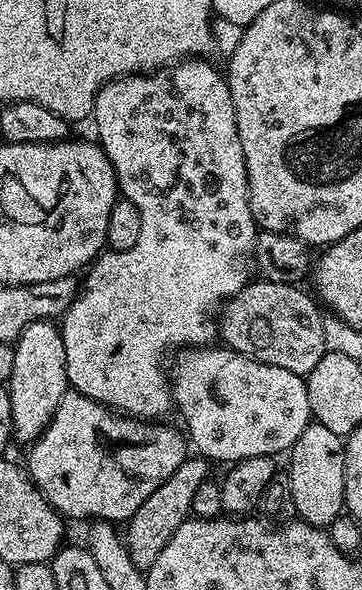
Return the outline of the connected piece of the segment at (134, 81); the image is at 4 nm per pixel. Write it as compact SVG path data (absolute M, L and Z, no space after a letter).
M188 57L178 63L172 63L150 73L120 75L111 79L95 95L95 131L97 142L115 170L115 181L119 184L122 198L133 201L137 205L137 213L141 213L141 233L137 237L133 249L128 251L104 250L95 256L86 268L81 279L74 301L68 305L61 316L61 330L65 345L65 365L67 381L72 391L79 391L85 397L104 403L111 410L120 412L133 419L159 421L173 411L173 391L169 386L169 371L163 368L163 355L178 352L180 349L205 347L214 344L217 339L217 316L227 300L247 286L253 275L253 267L249 256L255 249L257 224L249 205L249 185L245 169L245 153L241 153L241 137L237 133L237 117L233 109L233 97L229 93L229 85L224 74L215 69L203 57Z

